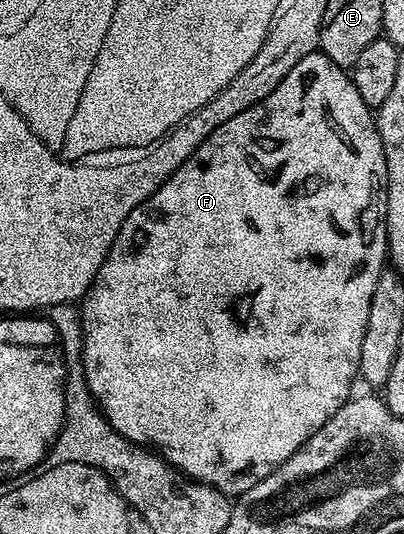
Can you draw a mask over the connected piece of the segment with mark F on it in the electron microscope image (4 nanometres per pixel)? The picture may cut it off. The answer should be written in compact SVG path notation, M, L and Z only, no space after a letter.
M319 52L310 56L302 56L302 60L298 60L298 64L294 64L294 68L290 68L290 72L286 72L282 84L278 84L278 88L274 88L264 98L259 99L258 104L246 108L246 112L238 112L238 116L226 120L226 124L218 124L218 128L214 128L214 132L210 132L210 136L206 136L204 143L163 182L158 188L158 192L151 194L142 204L138 204L138 208L134 208L134 212L130 212L130 216L126 216L102 268L98 268L87 294L82 299L82 305L79 307L80 324L84 328L82 361L86 384L88 391L96 399L97 406L104 413L110 425L119 434L126 436L126 440L158 452L165 462L175 466L181 474L191 478L192 481L204 482L207 486L213 486L214 489L229 496L244 494L250 488L254 488L254 484L266 480L266 476L270 476L270 472L277 470L286 460L290 460L290 456L294 456L294 452L298 452L302 448L302 444L306 444L306 440L310 440L310 436L314 436L314 432L318 432L318 428L322 428L322 424L326 424L326 420L330 420L330 416L334 416L334 412L338 412L338 408L342 408L342 404L346 404L349 398L353 397L352 385L358 382L359 356L362 353L362 338L366 333L366 322L370 315L370 300L374 295L374 288L378 285L380 274L386 269L388 256L388 241L386 240L387 183L386 156L382 148L382 136L378 136L373 107L368 106L366 100L362 100L362 96L358 96L358 88L354 88L351 73L345 67L334 64L334 60L330 60Z

